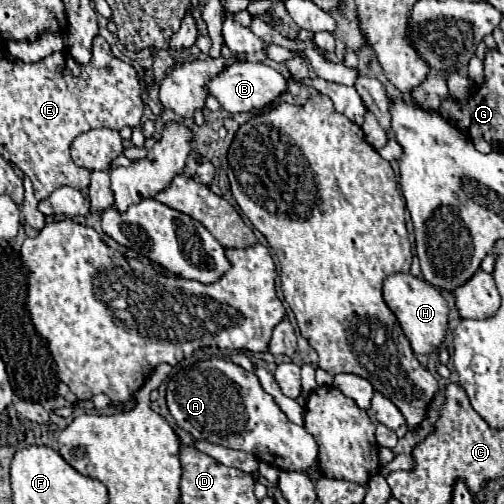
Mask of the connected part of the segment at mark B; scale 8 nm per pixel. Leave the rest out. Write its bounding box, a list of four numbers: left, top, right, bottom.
[207,60,287,114]

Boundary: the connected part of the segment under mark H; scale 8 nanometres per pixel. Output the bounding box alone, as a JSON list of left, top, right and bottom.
[383,272,449,354]

